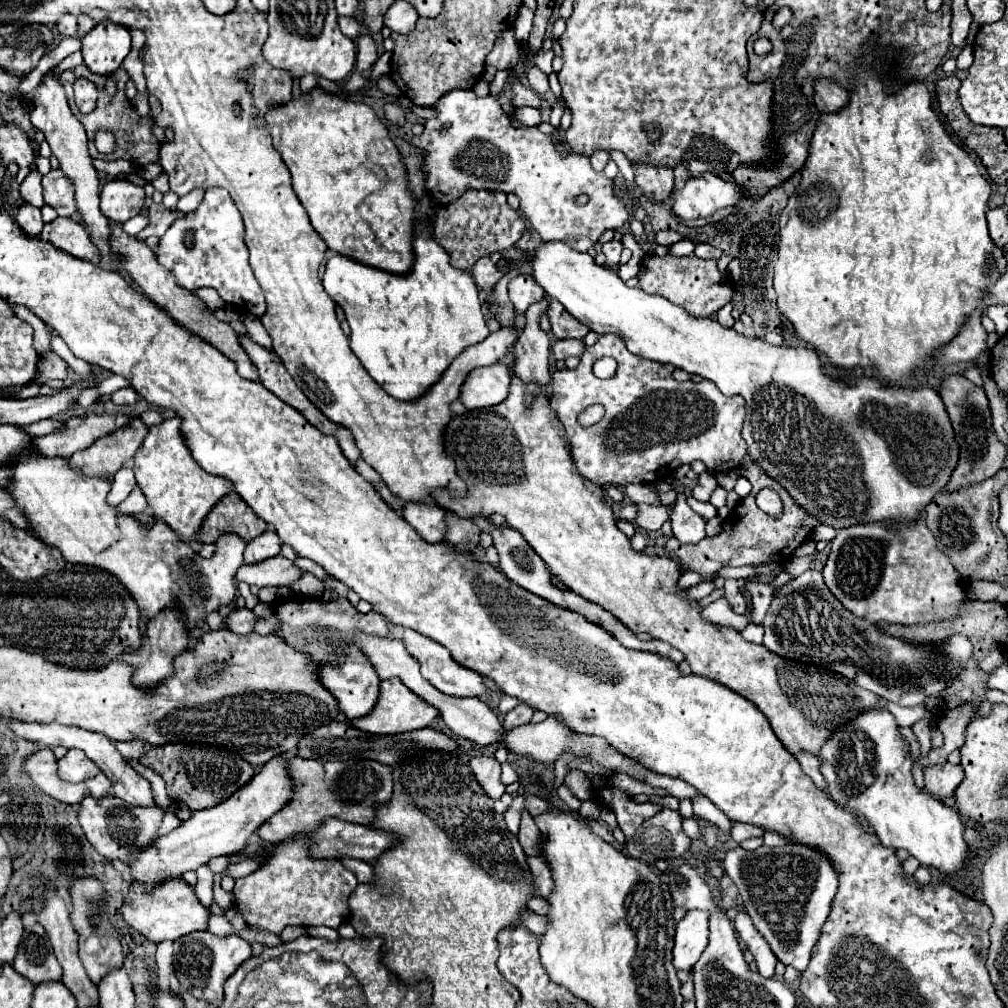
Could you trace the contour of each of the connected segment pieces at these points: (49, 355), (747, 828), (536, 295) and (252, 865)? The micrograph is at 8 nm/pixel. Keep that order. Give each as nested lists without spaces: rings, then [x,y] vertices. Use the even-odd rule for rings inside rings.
[[[46,351],[40,355],[40,361],[38,361],[38,375],[32,383],[28,385],[44,385],[46,381],[50,379],[60,379],[64,381],[66,379],[66,363],[52,351]]]
[[[734,823],[732,827],[732,833],[730,837],[736,841],[736,843],[742,843],[744,839],[750,839],[750,837],[762,837],[764,831],[754,827],[754,825],[744,825],[744,823]]]
[[[518,275],[508,283],[508,293],[510,293],[510,301],[514,305],[514,311],[518,315],[524,315],[524,311],[540,301],[544,297],[544,291],[536,285],[536,281],[532,281],[530,275]]]
[[[242,859],[242,861],[236,861],[236,863],[230,863],[228,867],[226,867],[226,871],[228,871],[228,875],[230,877],[234,877],[234,879],[238,879],[238,877],[246,877],[246,875],[250,875],[256,867],[260,867],[260,859]]]

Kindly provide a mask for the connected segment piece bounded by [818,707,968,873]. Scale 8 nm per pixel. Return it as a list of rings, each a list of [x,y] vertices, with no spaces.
[[[880,707],[880,709],[868,709],[860,713],[858,717],[850,719],[846,725],[838,727],[832,737],[824,743],[820,749],[820,773],[824,775],[828,783],[828,795],[844,809],[860,813],[868,825],[874,829],[882,845],[892,849],[906,849],[912,857],[916,857],[922,865],[936,867],[942,873],[956,873],[966,863],[966,841],[962,837],[964,825],[960,819],[960,813],[954,807],[944,805],[940,799],[928,795],[926,791],[920,791],[914,785],[912,777],[912,755],[908,749],[908,743],[902,739],[894,715]]]

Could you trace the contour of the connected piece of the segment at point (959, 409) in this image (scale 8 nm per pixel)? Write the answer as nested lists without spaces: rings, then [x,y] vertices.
[[[948,375],[940,385],[940,397],[946,405],[952,427],[956,431],[956,441],[960,445],[960,461],[952,473],[950,483],[946,485],[946,491],[956,491],[970,483],[980,483],[992,477],[998,469],[1002,469],[1006,461],[1006,445],[998,441],[992,429],[992,419],[990,419],[990,409],[988,409],[988,399],[984,389],[974,385],[962,375]]]

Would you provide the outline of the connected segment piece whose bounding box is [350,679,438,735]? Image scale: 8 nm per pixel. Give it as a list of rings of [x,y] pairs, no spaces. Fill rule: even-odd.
[[[390,679],[390,681],[380,683],[380,695],[378,695],[374,711],[350,723],[352,727],[364,729],[366,733],[372,733],[372,735],[396,735],[396,733],[406,733],[406,731],[428,727],[434,717],[438,717],[438,711],[434,711],[434,707],[420,701],[420,697],[414,695],[408,687],[404,687],[400,679]]]

